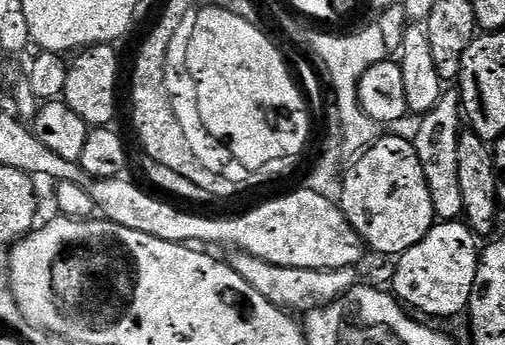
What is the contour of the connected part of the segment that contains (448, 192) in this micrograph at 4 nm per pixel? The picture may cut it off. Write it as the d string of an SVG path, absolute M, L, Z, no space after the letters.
M443 92L440 103L432 107L430 113L421 118L418 130L412 133L414 150L420 159L420 167L424 167L424 179L428 183L428 191L432 195L432 207L438 221L456 221L465 214L463 192L459 184L459 164L457 151L460 137L464 130L464 114L462 99L457 92Z

